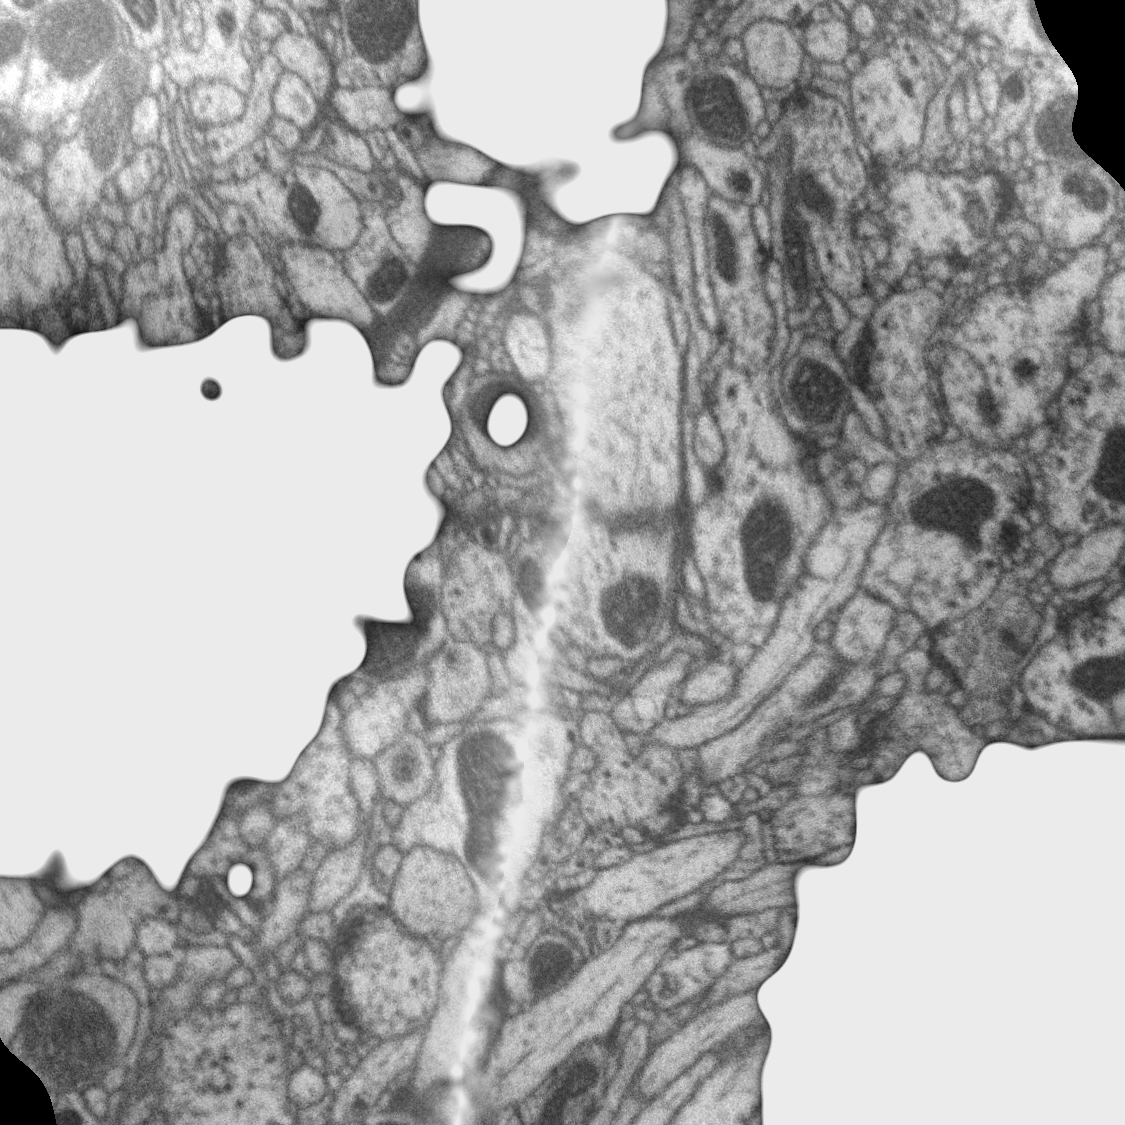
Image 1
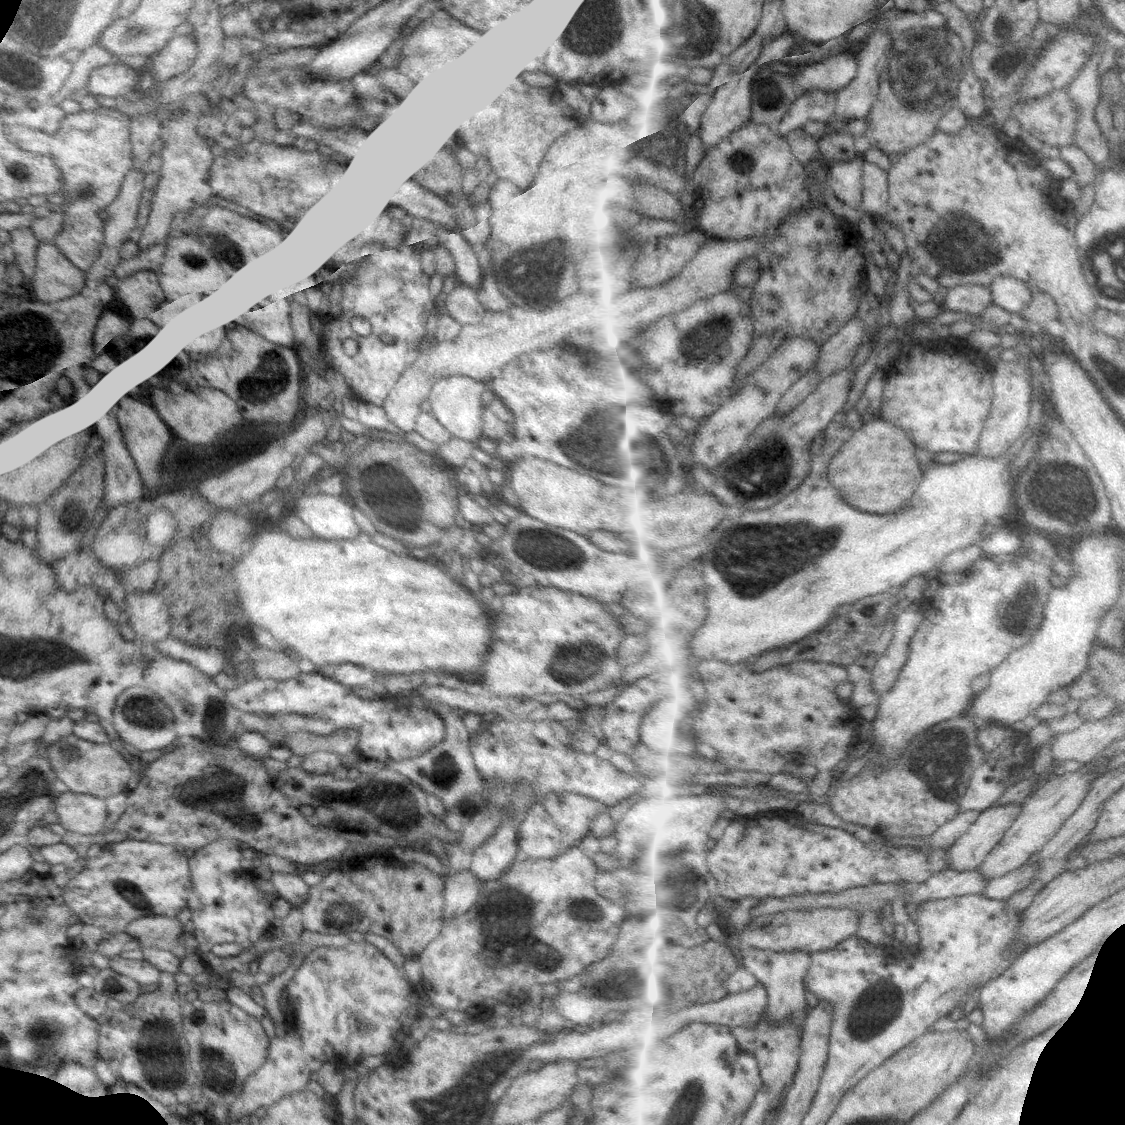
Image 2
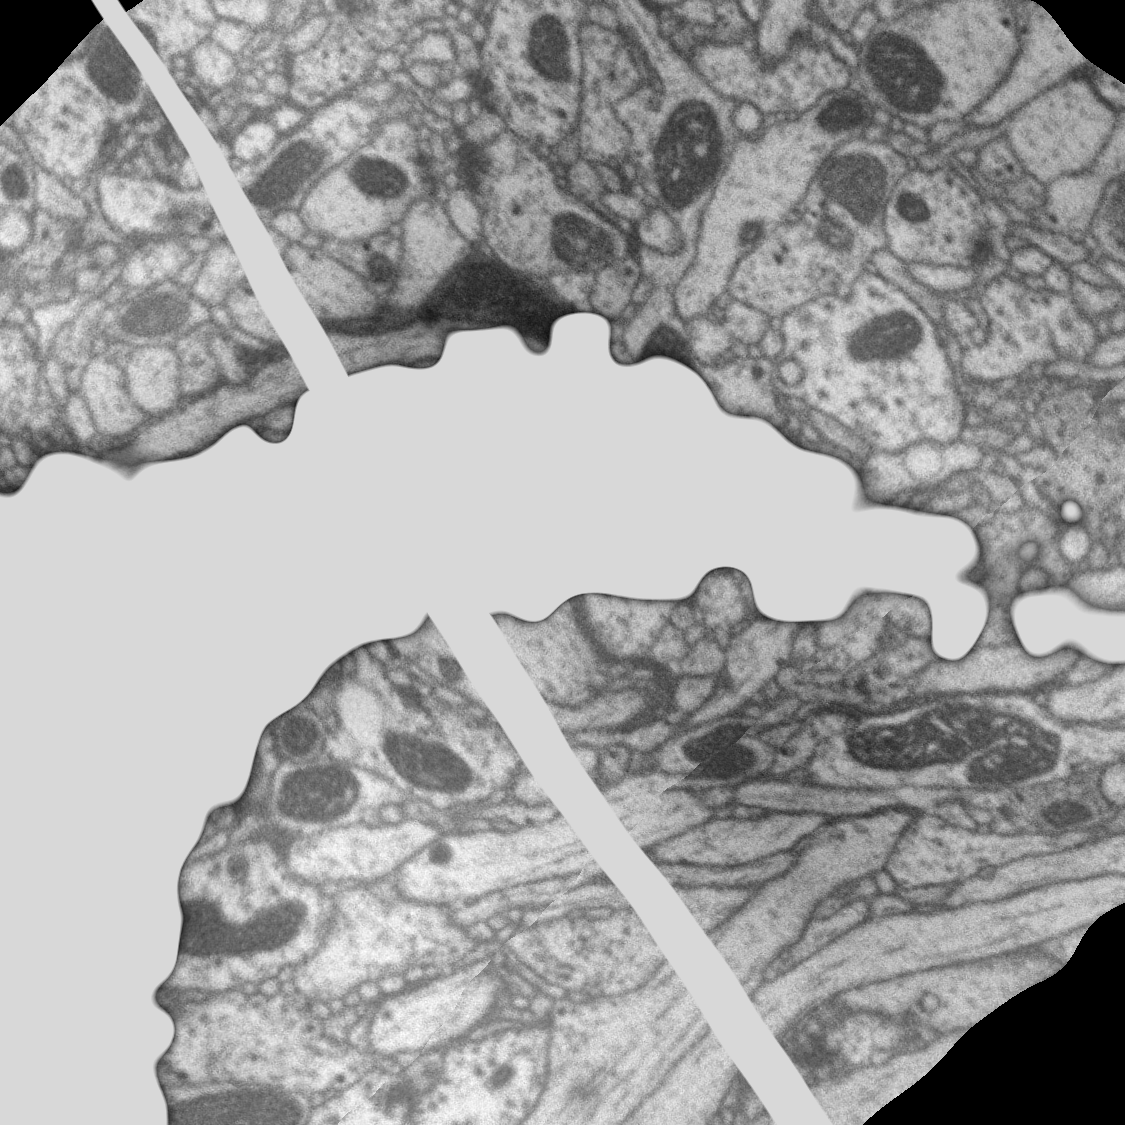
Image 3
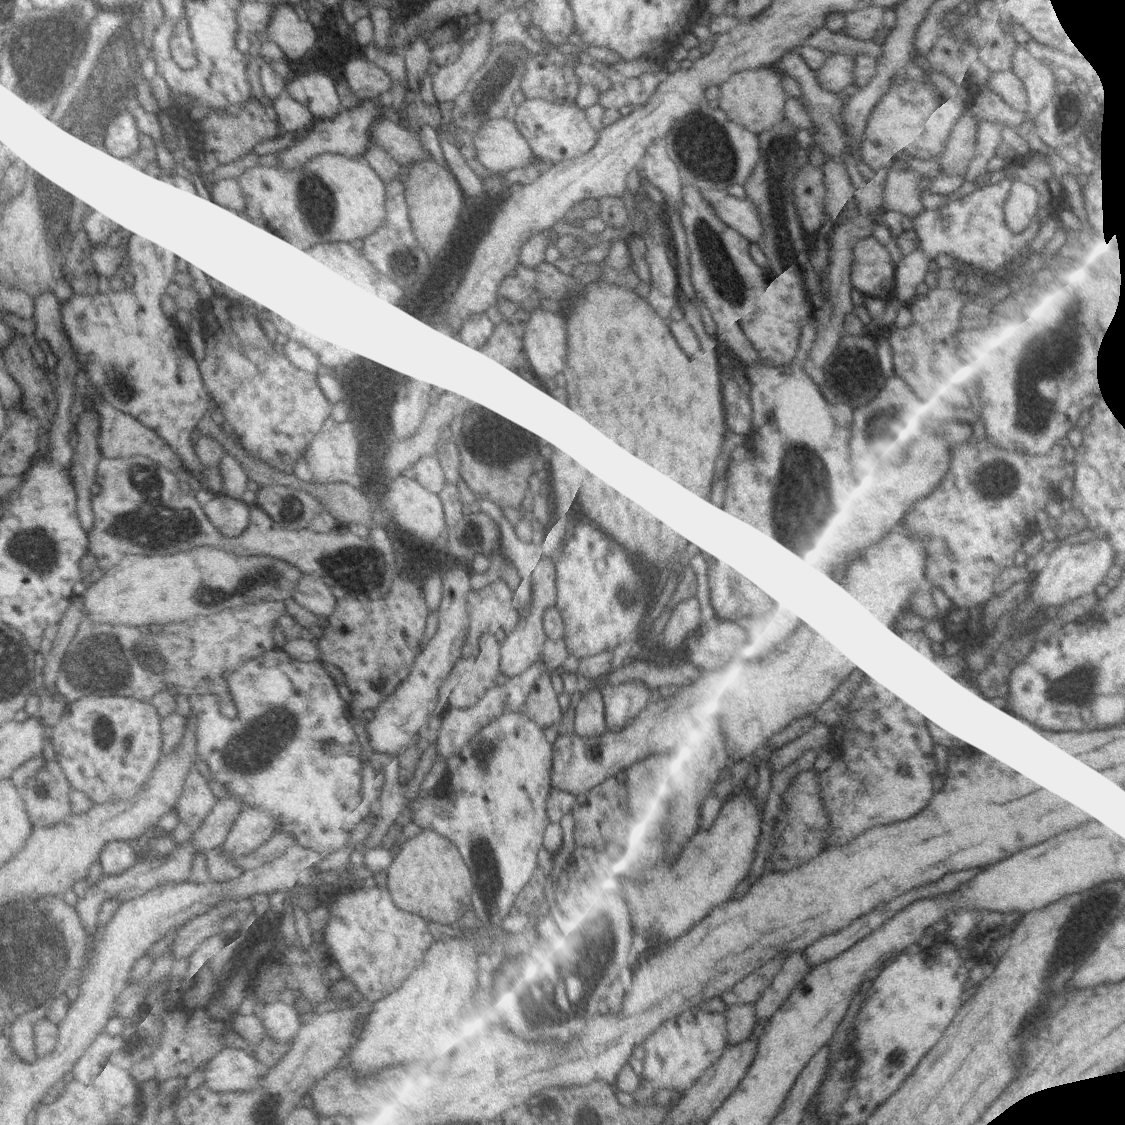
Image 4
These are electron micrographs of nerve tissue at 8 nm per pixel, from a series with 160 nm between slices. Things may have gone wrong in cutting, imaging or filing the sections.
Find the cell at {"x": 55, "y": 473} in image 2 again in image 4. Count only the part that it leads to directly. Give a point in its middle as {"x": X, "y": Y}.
{"x": 449, "y": 81}

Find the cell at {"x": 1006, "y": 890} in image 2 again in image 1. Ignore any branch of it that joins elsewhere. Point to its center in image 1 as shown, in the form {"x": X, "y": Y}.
{"x": 720, "y": 1105}

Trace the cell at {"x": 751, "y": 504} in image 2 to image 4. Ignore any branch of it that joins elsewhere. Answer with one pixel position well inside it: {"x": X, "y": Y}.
{"x": 9, "y": 1090}

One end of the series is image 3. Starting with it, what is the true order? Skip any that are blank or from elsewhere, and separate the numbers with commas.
3, 4, 1, 2

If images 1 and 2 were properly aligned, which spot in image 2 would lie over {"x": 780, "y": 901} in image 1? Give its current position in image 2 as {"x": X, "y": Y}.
{"x": 918, "y": 835}

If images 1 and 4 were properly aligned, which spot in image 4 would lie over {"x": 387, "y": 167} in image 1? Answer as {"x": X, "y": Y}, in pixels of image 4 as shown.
{"x": 419, "y": 144}

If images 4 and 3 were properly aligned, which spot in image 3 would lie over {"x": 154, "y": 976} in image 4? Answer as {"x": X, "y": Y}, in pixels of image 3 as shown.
{"x": 1121, "y": 350}

